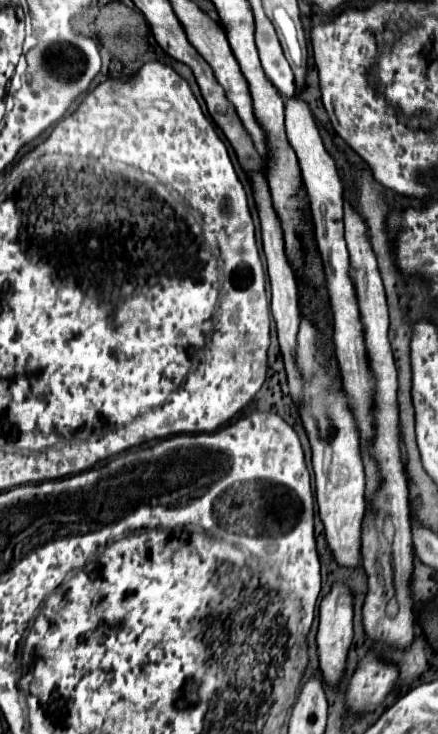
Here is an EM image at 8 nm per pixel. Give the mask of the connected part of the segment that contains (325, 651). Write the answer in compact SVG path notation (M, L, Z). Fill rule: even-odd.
M335 583L331 593L319 605L319 633L317 633L319 667L323 679L327 679L331 685L337 685L341 679L351 639L353 639L353 593L345 583Z

